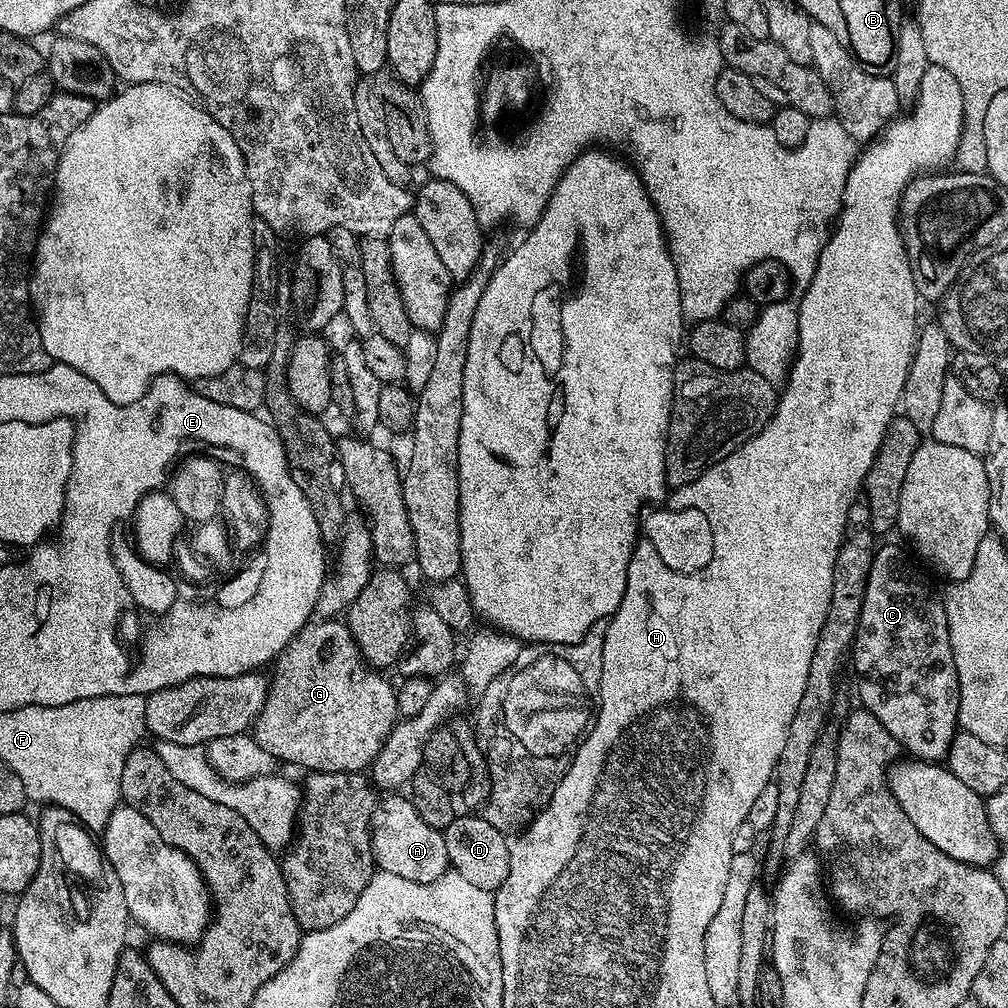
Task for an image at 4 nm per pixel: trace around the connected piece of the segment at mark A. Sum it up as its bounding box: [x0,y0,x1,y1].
[372,794,449,884]

